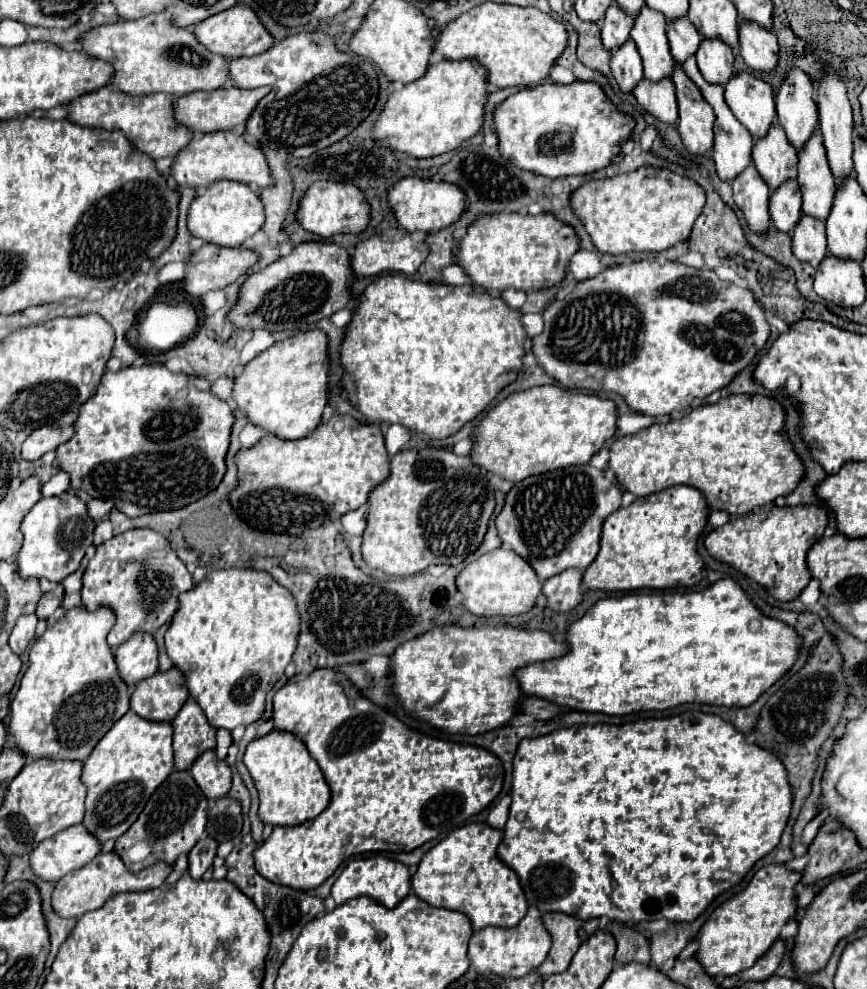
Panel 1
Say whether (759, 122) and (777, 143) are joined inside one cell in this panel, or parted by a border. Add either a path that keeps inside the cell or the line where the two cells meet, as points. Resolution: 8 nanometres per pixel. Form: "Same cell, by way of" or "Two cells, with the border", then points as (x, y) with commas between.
Two cells, with the border (753, 140), (761, 139), (764, 135), (767, 135), (767, 132), (770, 130), (770, 127), (772, 126), (772, 123), (775, 123), (776, 121)

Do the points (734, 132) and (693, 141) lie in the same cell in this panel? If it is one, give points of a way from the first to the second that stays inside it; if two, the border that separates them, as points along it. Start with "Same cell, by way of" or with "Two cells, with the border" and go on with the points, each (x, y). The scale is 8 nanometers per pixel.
Two cells, with the border (683, 64), (686, 73), (700, 88), (704, 99), (712, 106), (716, 114), (716, 122), (713, 128), (713, 147), (709, 153)

